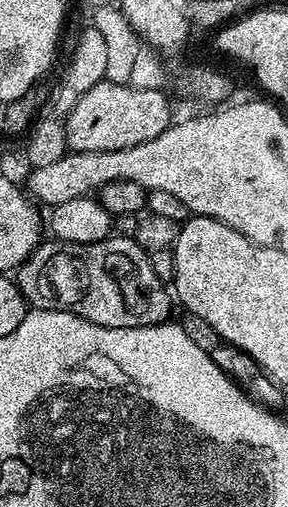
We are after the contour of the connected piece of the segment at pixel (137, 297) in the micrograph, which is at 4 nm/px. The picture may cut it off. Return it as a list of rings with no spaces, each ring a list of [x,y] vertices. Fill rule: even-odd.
[[[111,234],[91,244],[63,244],[53,238],[39,243],[34,253],[16,270],[16,283],[31,309],[76,314],[109,328],[143,328],[171,319],[172,292],[156,278],[149,259],[133,260],[125,252],[139,251],[129,236]]]

